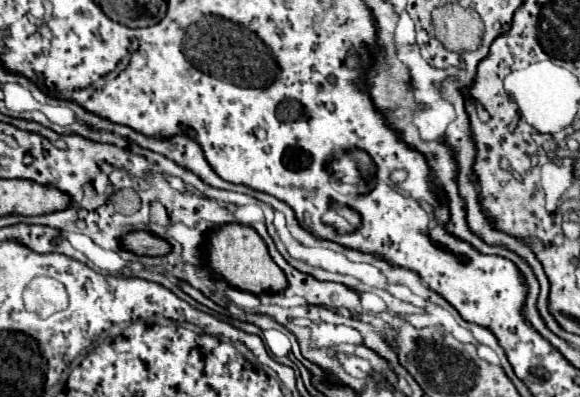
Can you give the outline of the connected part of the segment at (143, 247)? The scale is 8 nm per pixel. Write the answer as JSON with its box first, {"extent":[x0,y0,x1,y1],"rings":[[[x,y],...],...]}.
{"extent":[122,230,172,256],"rings":[[[146,230],[130,232],[128,236],[124,236],[122,246],[136,254],[148,254],[148,256],[166,256],[168,252],[172,252],[172,244],[168,240]]]}

